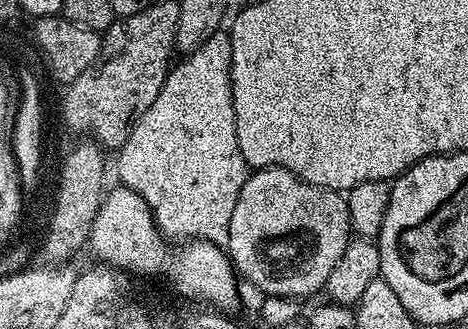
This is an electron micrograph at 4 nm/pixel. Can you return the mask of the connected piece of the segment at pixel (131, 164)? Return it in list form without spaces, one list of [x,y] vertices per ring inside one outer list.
[[[219,29],[196,50],[171,66],[156,101],[143,109],[134,120],[128,141],[117,148],[118,180],[121,186],[132,189],[148,205],[154,223],[167,240],[193,241],[206,239],[209,243],[225,244],[232,209],[244,185],[248,168],[236,141],[234,98],[230,88],[232,41],[225,30]]]

